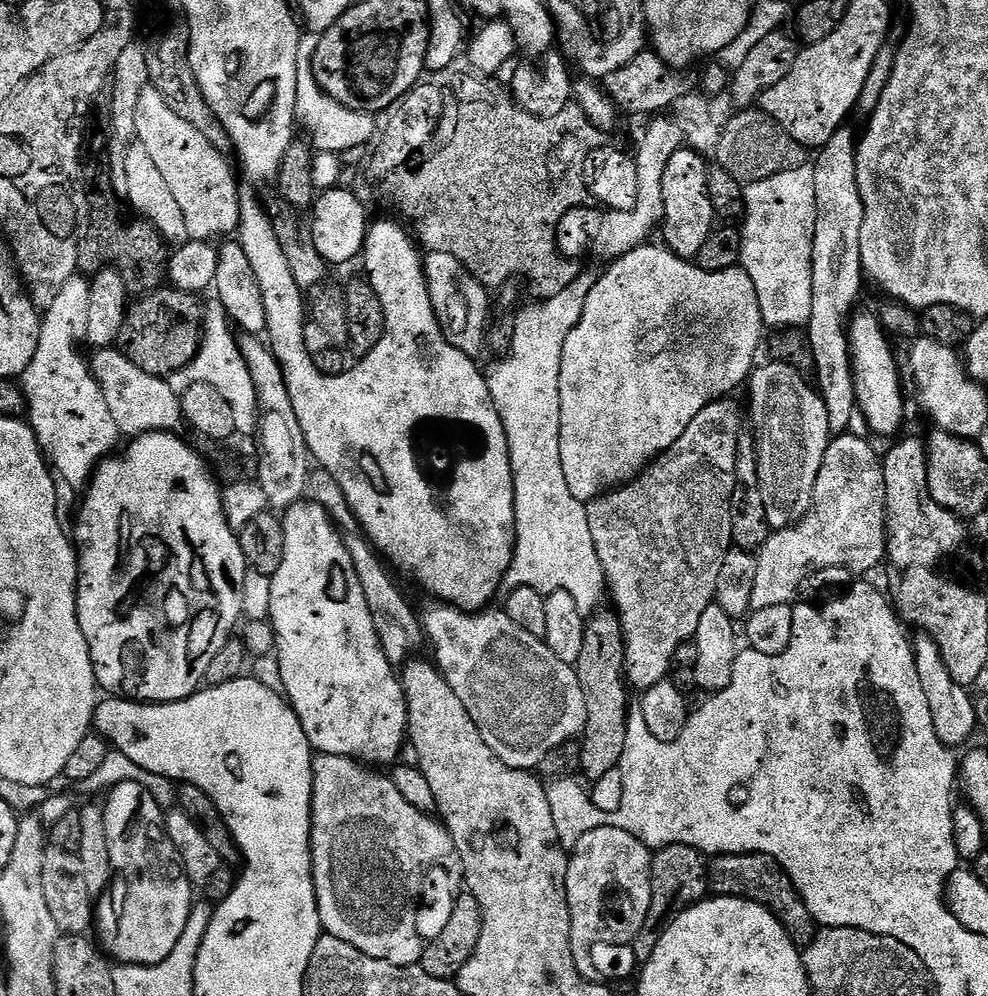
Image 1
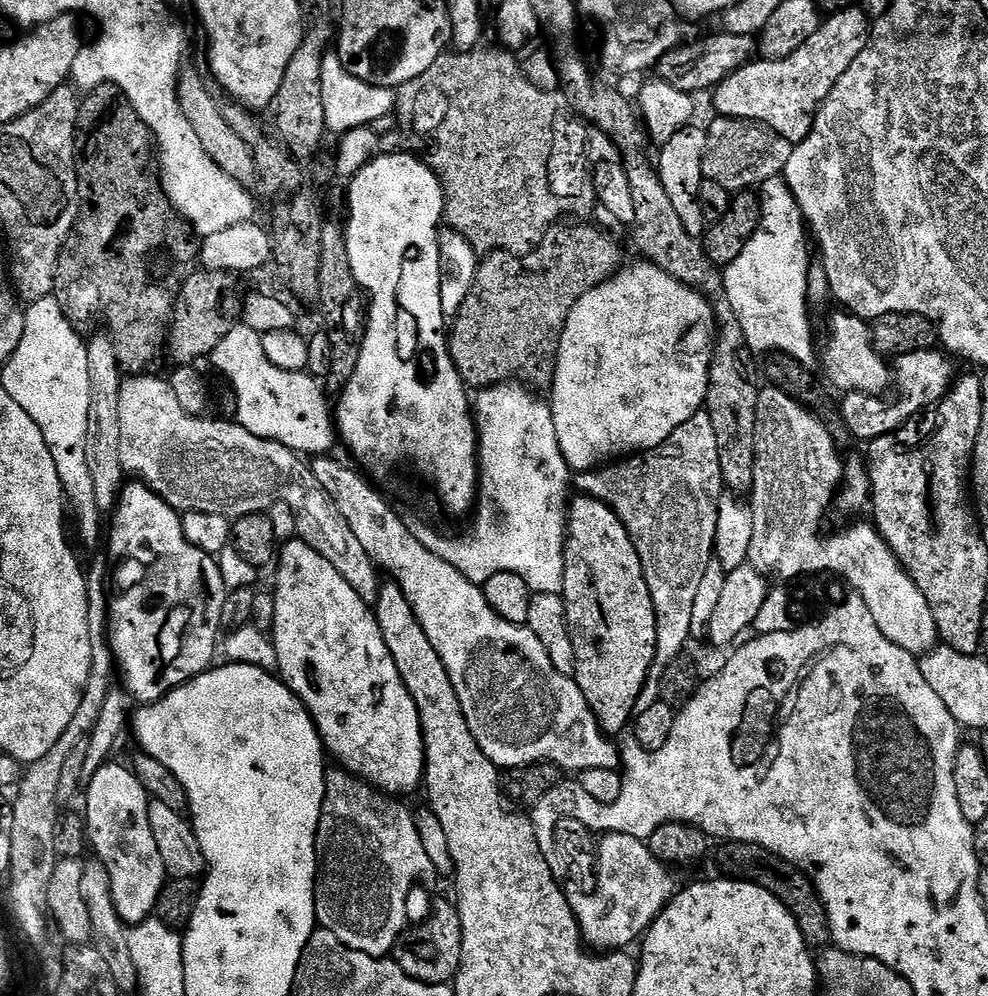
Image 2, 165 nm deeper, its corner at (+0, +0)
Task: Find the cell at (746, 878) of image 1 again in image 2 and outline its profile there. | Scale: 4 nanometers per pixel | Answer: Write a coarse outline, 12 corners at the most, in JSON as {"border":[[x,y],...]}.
{"border":[[729,840],[725,877],[765,888],[798,922],[809,949],[832,944],[808,875],[774,853]]}

